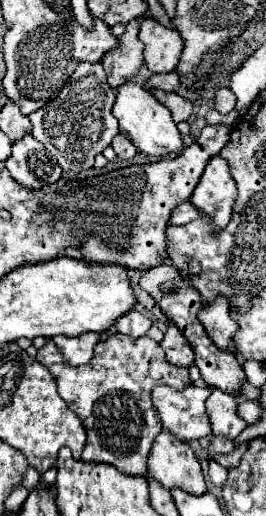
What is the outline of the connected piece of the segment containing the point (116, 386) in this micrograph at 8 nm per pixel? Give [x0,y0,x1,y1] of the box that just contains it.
[37,333,191,475]

